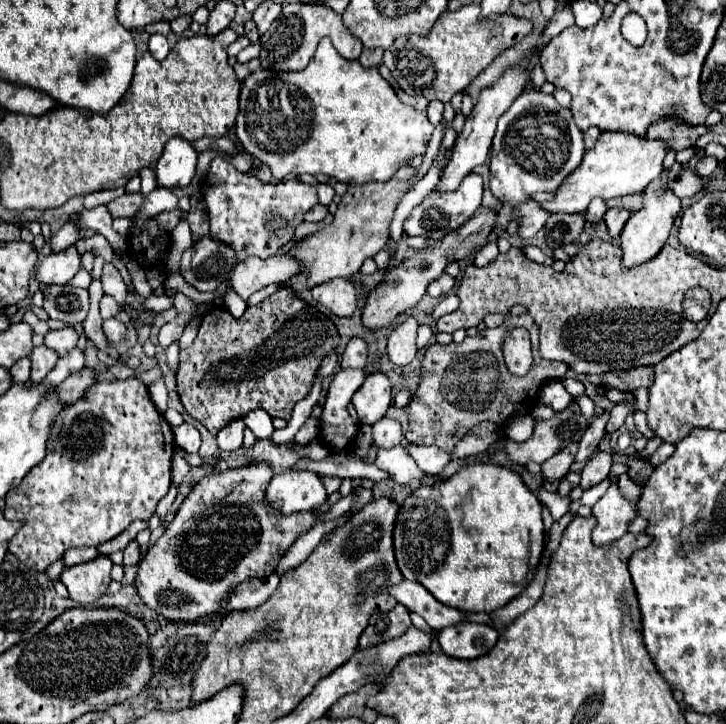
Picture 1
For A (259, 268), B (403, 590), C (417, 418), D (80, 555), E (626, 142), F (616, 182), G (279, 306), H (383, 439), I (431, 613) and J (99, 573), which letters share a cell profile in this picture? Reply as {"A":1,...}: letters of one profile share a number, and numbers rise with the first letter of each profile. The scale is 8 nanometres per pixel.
{"A":1,"B":2,"C":3,"D":4,"E":5,"F":5,"G":6,"H":7,"I":2,"J":8}

